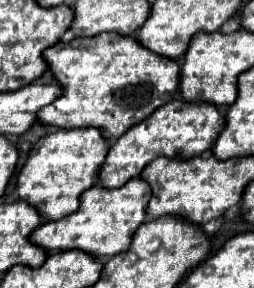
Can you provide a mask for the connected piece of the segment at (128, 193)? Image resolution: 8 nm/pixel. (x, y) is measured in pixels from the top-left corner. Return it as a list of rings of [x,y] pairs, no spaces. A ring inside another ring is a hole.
[[[132,178],[124,186],[112,190],[94,184],[80,196],[80,208],[74,214],[64,216],[60,220],[42,222],[30,236],[30,242],[34,242],[46,252],[82,250],[98,260],[112,258],[118,252],[128,250],[128,244],[132,242],[132,234],[146,218],[146,206],[150,196],[152,196],[150,186],[142,178]]]

